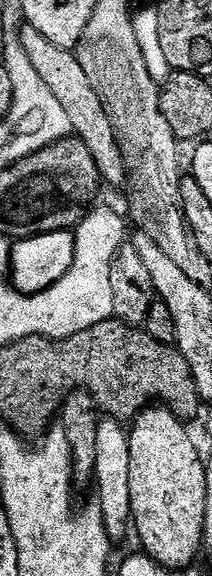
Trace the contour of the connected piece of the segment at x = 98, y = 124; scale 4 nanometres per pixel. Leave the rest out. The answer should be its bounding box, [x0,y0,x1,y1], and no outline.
[21,23,127,189]

